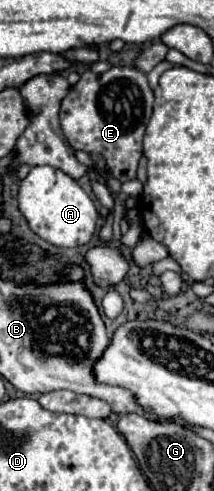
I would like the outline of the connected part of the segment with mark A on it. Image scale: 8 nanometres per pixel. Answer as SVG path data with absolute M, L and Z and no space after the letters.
M35 166L19 186L19 210L23 212L29 228L45 242L59 248L85 246L95 236L97 208L85 190L65 172L51 166Z

